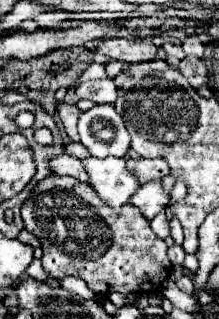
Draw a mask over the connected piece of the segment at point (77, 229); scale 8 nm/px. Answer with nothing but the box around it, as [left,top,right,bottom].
[21,175,171,295]

